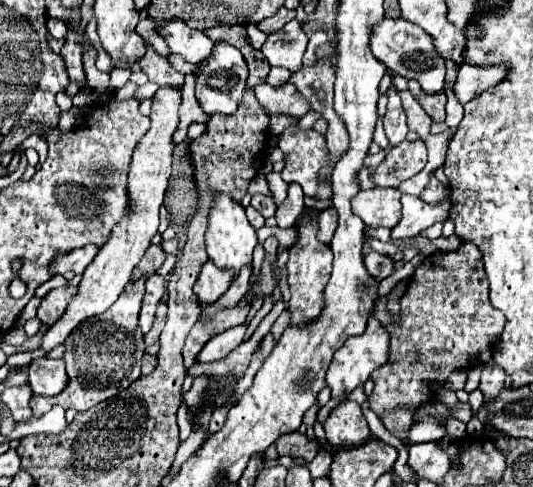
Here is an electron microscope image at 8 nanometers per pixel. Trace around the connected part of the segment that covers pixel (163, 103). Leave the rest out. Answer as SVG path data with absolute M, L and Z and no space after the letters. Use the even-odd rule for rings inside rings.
M170 84L160 86L158 92L152 98L152 126L146 132L146 136L140 140L138 148L132 156L130 166L130 178L128 178L128 196L130 196L130 216L124 218L118 226L112 230L112 238L100 248L98 256L90 262L86 268L82 282L78 284L78 292L74 300L70 300L70 308L62 314L62 320L56 320L42 336L40 348L44 352L50 352L52 348L66 342L66 336L84 322L86 318L100 316L106 312L114 300L120 296L122 288L130 280L130 272L142 260L146 248L150 248L152 236L158 232L158 208L164 202L164 192L168 188L168 178L172 172L172 150L174 150L174 132L180 124L180 102L182 102L182 88L170 88Z

